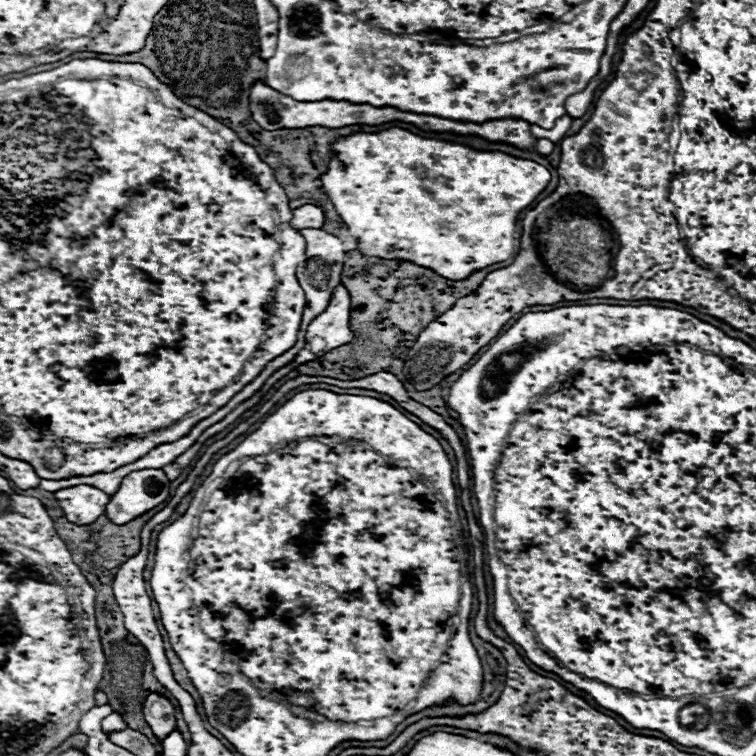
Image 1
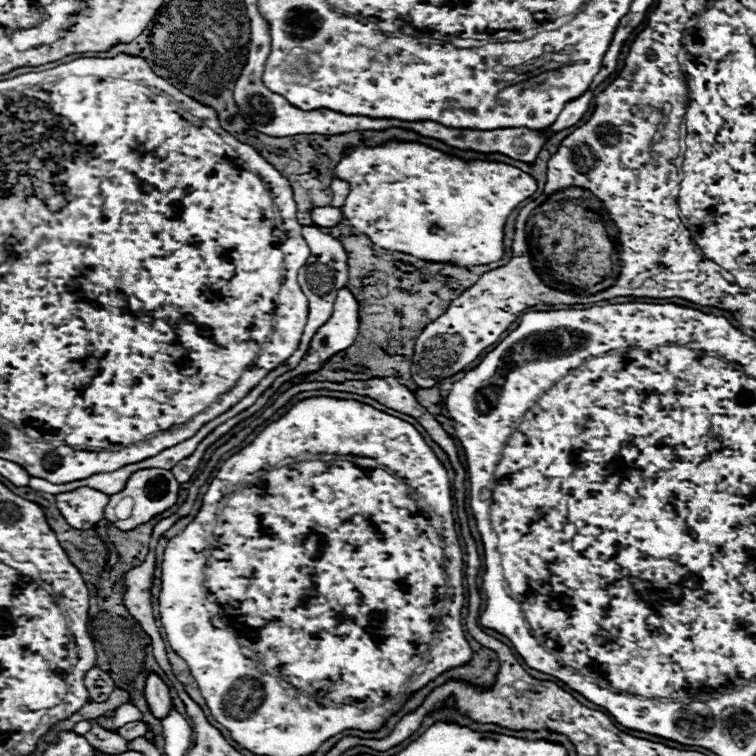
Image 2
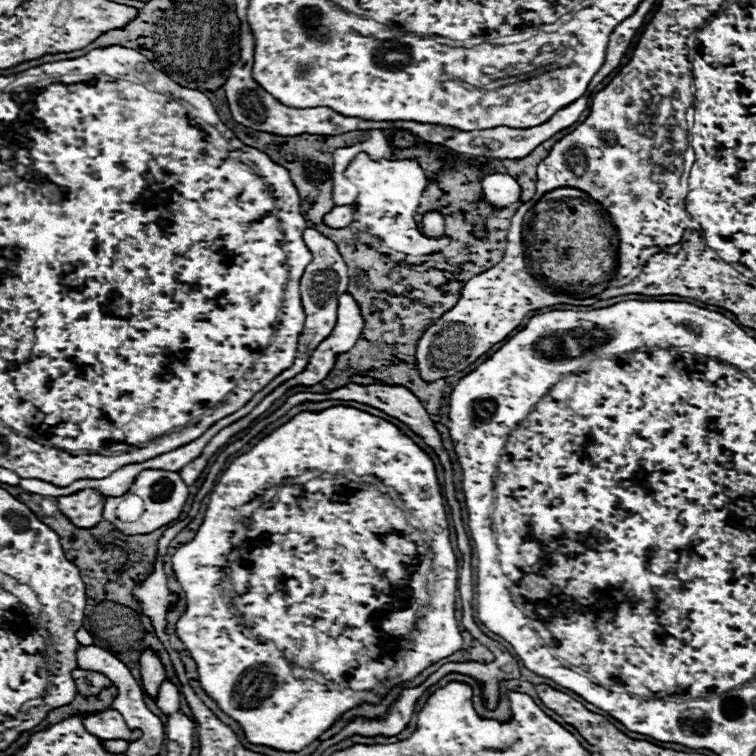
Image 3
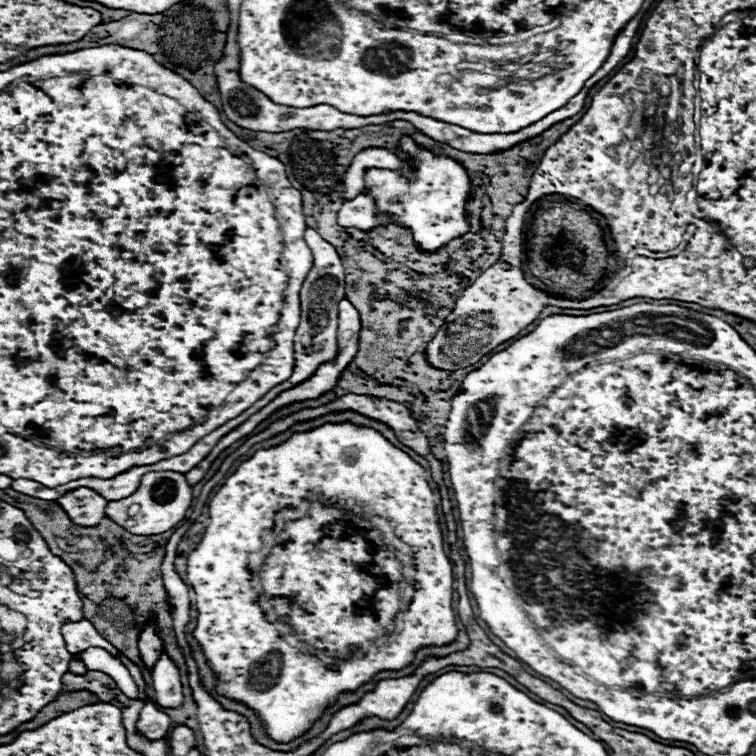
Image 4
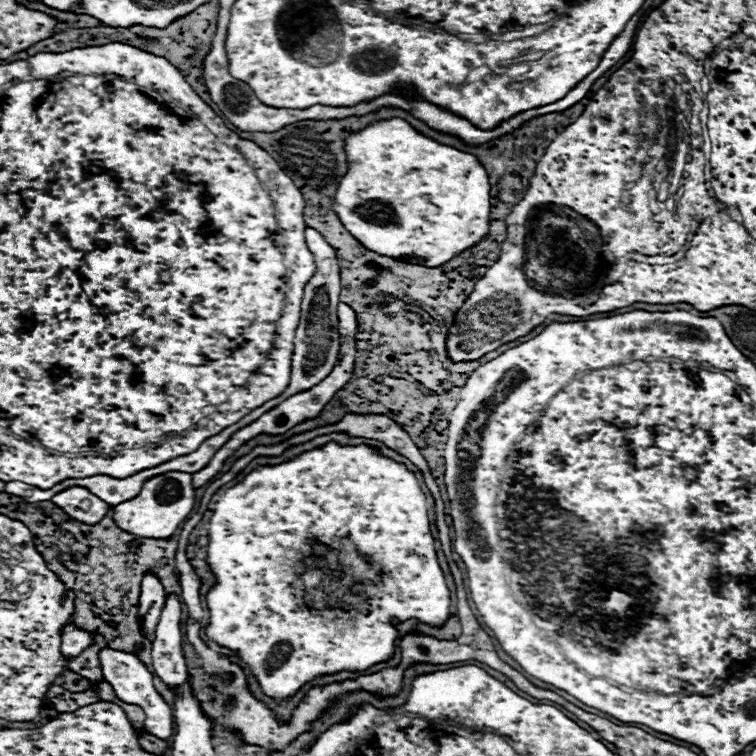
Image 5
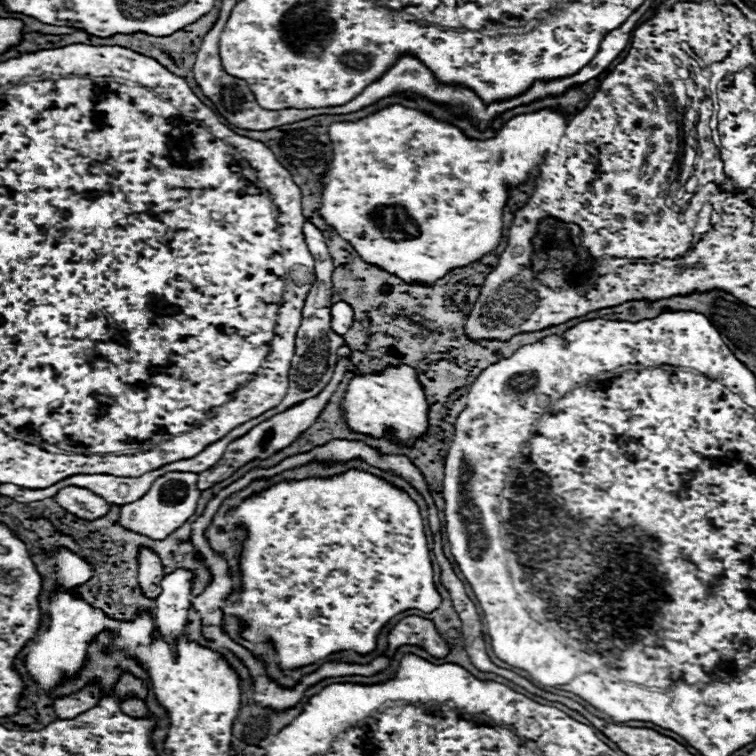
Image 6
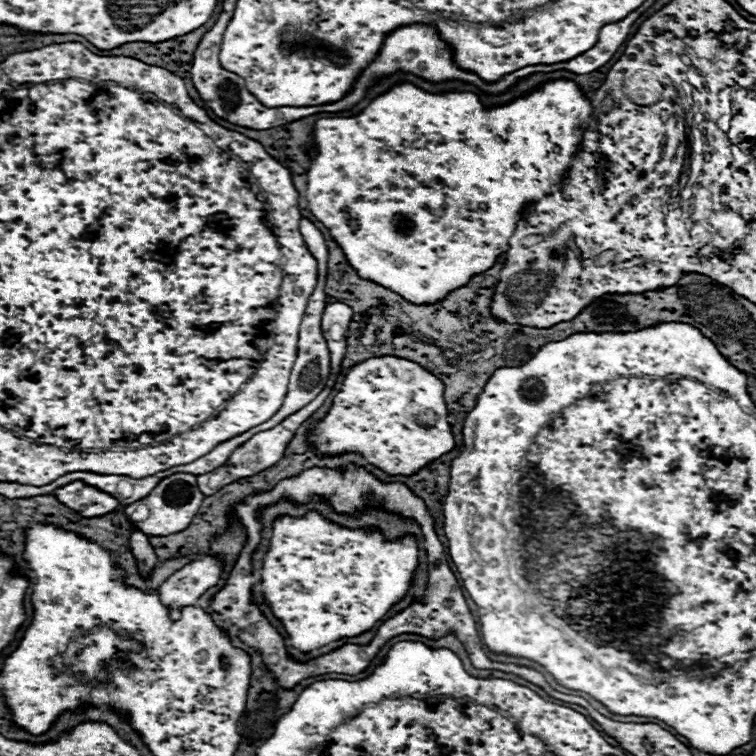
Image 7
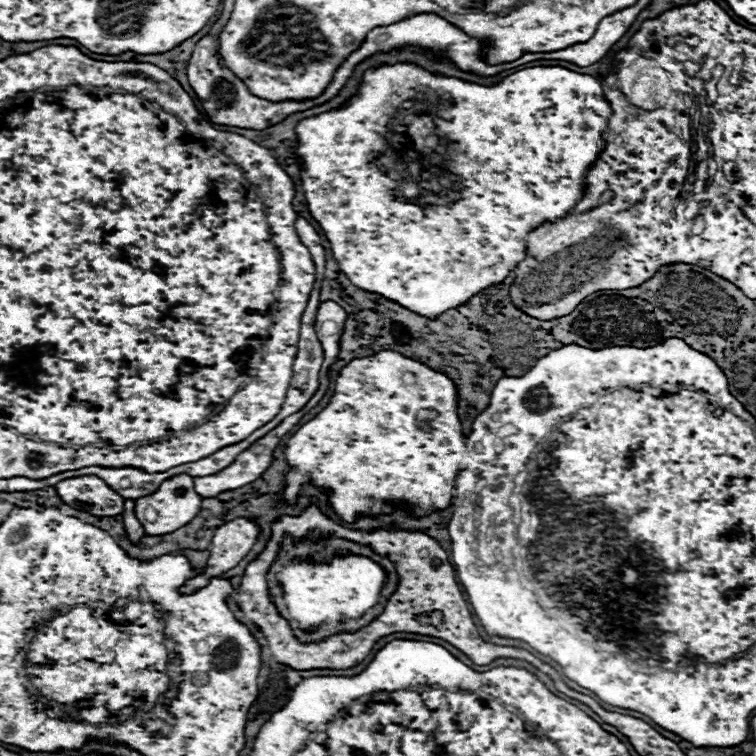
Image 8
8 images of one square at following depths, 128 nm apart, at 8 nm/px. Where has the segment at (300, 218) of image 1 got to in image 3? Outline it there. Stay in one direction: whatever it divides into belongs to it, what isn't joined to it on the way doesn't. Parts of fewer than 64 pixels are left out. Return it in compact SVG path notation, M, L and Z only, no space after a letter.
M334 206L334 210L330 210L322 222L330 228L344 228L352 222L352 208L354 206Z

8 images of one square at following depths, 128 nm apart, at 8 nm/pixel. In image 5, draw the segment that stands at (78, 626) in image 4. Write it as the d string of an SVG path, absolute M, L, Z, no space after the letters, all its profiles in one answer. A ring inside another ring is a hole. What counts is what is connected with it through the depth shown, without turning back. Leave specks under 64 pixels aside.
M68 624L62 634L62 654L66 658L74 658L80 652L84 652L88 646L94 644L94 634L88 630L78 628L76 624ZM102 648L98 652L98 658L100 658L100 666L102 666L102 674L104 678L108 680L108 684L114 688L116 696L124 702L130 702L130 704L138 704L144 714L146 714L146 730L154 736L160 736L162 740L170 738L172 734L172 724L174 724L174 716L172 716L172 708L162 700L162 696L154 690L154 684L152 684L152 674L148 672L148 668L134 656L134 654L128 654L128 652L120 652L120 650L112 650L112 648Z

